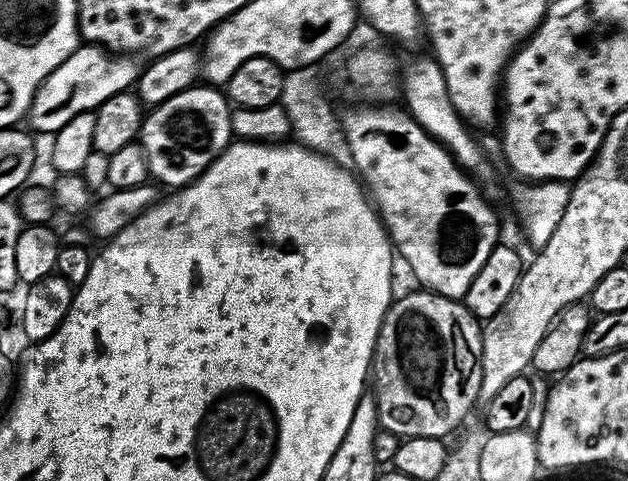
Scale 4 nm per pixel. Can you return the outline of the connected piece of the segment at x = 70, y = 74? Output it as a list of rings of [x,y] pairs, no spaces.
[[[92,43],[78,44],[73,54],[55,71],[45,77],[45,84],[37,88],[31,106],[33,125],[41,133],[55,135],[75,115],[88,113],[101,107],[117,93],[124,93],[138,80],[139,67],[132,56],[114,55],[110,50]]]

